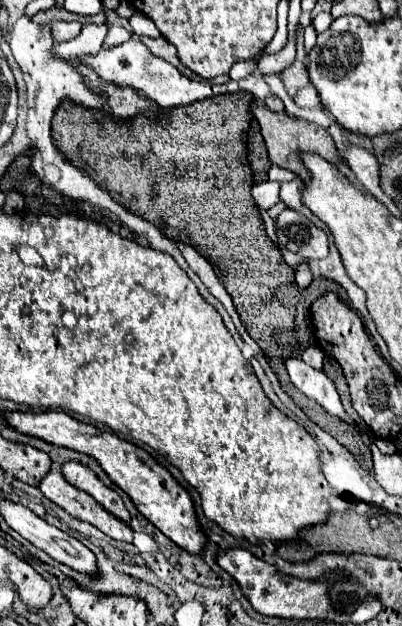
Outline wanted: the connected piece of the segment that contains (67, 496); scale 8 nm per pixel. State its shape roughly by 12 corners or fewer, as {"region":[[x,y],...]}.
{"region":[[52,468],[38,488],[70,516],[114,540],[132,540],[130,526]]}

